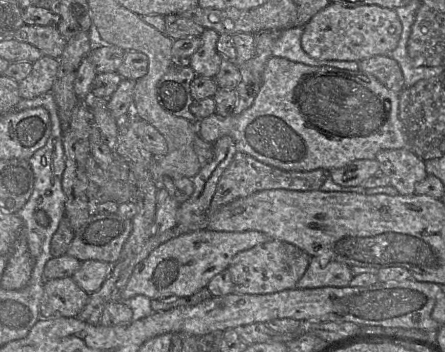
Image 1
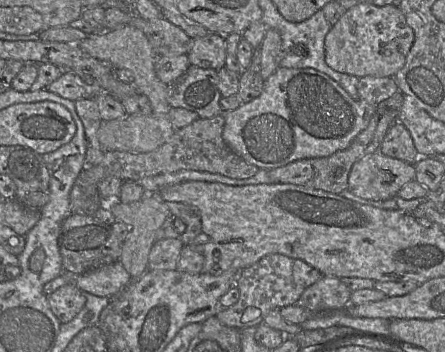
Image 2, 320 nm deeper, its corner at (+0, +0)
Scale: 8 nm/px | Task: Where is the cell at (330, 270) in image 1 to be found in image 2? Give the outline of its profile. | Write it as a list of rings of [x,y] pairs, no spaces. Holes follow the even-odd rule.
[[[323,275],[307,287],[296,304],[312,312],[328,312],[344,309],[349,303],[352,290],[336,276]]]

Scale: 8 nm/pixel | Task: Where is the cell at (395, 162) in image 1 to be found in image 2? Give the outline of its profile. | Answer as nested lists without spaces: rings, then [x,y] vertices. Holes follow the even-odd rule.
[[[400,121],[395,122],[388,130],[380,145],[379,152],[412,164],[421,157],[414,146],[409,131]]]

